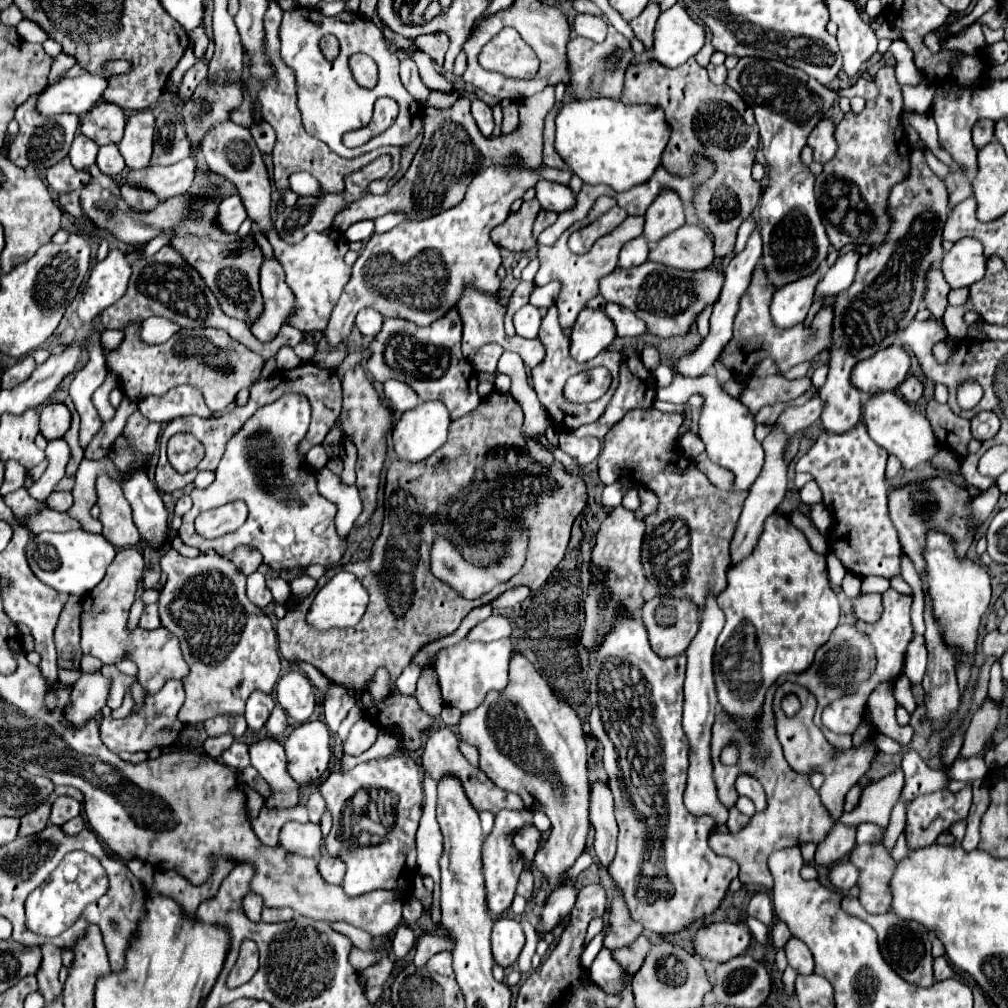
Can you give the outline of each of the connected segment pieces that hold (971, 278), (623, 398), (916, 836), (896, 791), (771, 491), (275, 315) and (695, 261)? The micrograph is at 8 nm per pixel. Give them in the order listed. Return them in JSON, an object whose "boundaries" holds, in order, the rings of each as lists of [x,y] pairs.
{"boundaries":[[[[974,237],[960,239],[942,259],[942,273],[952,289],[968,287],[984,277],[986,257],[980,241]]],[[[624,349],[622,351],[624,359],[636,359],[634,361],[626,361],[620,367],[620,383],[618,389],[612,397],[612,401],[608,403],[608,409],[604,411],[604,417],[600,417],[600,421],[592,423],[592,425],[582,425],[574,431],[576,437],[598,437],[604,439],[604,435],[610,431],[610,427],[620,421],[620,417],[626,415],[626,411],[634,409],[634,407],[652,407],[654,397],[656,397],[656,379],[654,375],[642,365],[640,355],[632,349]]],[[[964,787],[958,793],[944,793],[944,791],[934,791],[928,795],[920,795],[916,799],[912,799],[910,803],[906,803],[906,843],[908,849],[922,849],[928,845],[934,845],[938,835],[942,831],[948,831],[948,827],[958,821],[958,819],[966,819],[968,809],[972,805],[972,787]]],[[[901,768],[886,775],[878,783],[870,783],[862,793],[858,809],[844,813],[838,819],[838,823],[860,825],[864,821],[870,821],[870,823],[876,823],[880,827],[886,827],[888,817],[890,817],[888,809],[892,809],[896,805],[903,786],[904,774]]],[[[774,431],[770,433],[766,439],[764,439],[764,451],[766,451],[766,463],[764,463],[764,469],[760,473],[760,477],[756,479],[756,483],[752,485],[750,493],[748,493],[748,499],[744,503],[744,509],[742,509],[742,515],[740,515],[740,521],[736,523],[736,533],[732,537],[732,565],[740,563],[742,557],[746,557],[748,553],[752,553],[752,549],[756,547],[756,539],[760,539],[760,533],[764,531],[764,521],[768,515],[772,515],[778,505],[782,503],[784,499],[784,493],[786,493],[786,471],[788,471],[788,465],[784,463],[784,449],[786,449],[786,443],[788,443],[788,437],[782,433],[782,431]]],[[[278,261],[262,263],[260,291],[264,297],[264,313],[252,321],[250,331],[258,341],[268,343],[284,325],[288,325],[288,317],[292,317],[296,307],[296,297],[292,289],[288,289],[284,281],[284,269]]],[[[684,225],[660,239],[650,249],[648,261],[684,271],[708,269],[714,261],[714,243],[702,227]]]]}

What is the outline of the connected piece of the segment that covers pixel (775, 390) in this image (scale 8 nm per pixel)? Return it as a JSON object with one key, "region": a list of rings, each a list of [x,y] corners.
{"region":[[[770,375],[770,377],[750,377],[746,389],[740,395],[740,401],[752,411],[758,413],[766,405],[776,403],[790,403],[800,397],[810,387],[808,377],[800,379],[786,379],[784,375]]]}

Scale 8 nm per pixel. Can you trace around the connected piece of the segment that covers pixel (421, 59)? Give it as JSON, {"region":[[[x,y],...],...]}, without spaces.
{"region":[[[412,51],[410,55],[412,55],[414,63],[418,65],[420,77],[422,77],[422,81],[424,81],[426,87],[430,87],[432,91],[438,91],[438,93],[452,93],[452,87],[454,87],[454,85],[452,85],[442,73],[438,73],[438,71],[432,67],[432,61],[430,61],[430,57],[428,57],[426,53],[422,53],[422,51]]]}

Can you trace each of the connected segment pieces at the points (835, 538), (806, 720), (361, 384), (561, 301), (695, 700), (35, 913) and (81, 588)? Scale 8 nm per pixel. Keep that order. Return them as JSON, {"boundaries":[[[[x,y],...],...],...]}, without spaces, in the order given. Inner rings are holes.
{"boundaries":[[[[860,421],[856,425],[856,429],[842,433],[842,435],[832,435],[828,431],[822,431],[818,435],[818,439],[814,441],[814,445],[808,449],[806,455],[802,455],[796,465],[794,471],[796,473],[810,473],[814,477],[814,481],[818,483],[822,497],[824,497],[824,505],[830,511],[830,521],[832,521],[832,529],[828,533],[828,551],[836,553],[836,557],[844,563],[844,567],[858,575],[860,579],[866,579],[870,575],[876,577],[884,577],[884,579],[892,579],[896,575],[900,575],[900,563],[902,563],[902,547],[896,535],[896,529],[888,517],[888,481],[884,477],[884,469],[886,469],[886,457],[888,453],[884,449],[880,449],[880,445],[876,445],[870,437],[868,431],[864,429],[864,423]]],[[[782,683],[778,689],[776,689],[776,695],[774,695],[774,721],[776,721],[776,735],[778,735],[778,741],[782,745],[782,751],[784,751],[784,757],[788,761],[788,765],[798,771],[798,773],[810,773],[814,769],[818,769],[826,781],[824,785],[820,787],[820,799],[822,799],[822,805],[830,811],[832,819],[838,819],[842,815],[842,803],[844,803],[844,797],[848,793],[848,789],[852,785],[858,783],[860,777],[864,777],[872,765],[872,761],[876,759],[878,755],[878,743],[876,739],[866,739],[860,743],[860,747],[850,747],[846,751],[840,751],[836,749],[834,745],[829,744],[828,739],[824,737],[824,733],[814,725],[814,711],[816,711],[816,699],[814,695],[798,685],[798,683]],[[786,693],[796,693],[802,701],[802,709],[796,717],[784,717],[782,711],[780,711],[780,699],[786,695]]],[[[358,365],[354,371],[348,371],[342,379],[342,389],[344,389],[344,403],[342,403],[342,413],[340,413],[340,421],[342,421],[342,429],[344,433],[352,435],[356,447],[358,447],[358,463],[356,463],[356,487],[360,491],[364,509],[362,515],[358,517],[356,523],[366,523],[372,517],[372,511],[376,507],[376,491],[378,491],[378,481],[380,481],[380,471],[382,471],[382,463],[384,463],[384,453],[386,453],[386,431],[392,425],[392,415],[390,411],[382,405],[382,401],[378,399],[376,389],[372,387],[372,383],[366,379],[362,367]]],[[[628,215],[616,229],[612,229],[612,233],[604,235],[602,239],[598,239],[592,245],[592,249],[588,253],[584,253],[584,255],[558,255],[558,241],[554,245],[550,245],[550,247],[546,247],[542,243],[536,243],[540,269],[538,269],[538,273],[534,277],[534,283],[536,285],[546,285],[552,279],[562,283],[560,295],[556,299],[556,307],[558,307],[558,313],[560,313],[558,321],[560,321],[564,333],[570,333],[578,313],[598,293],[598,281],[618,267],[618,255],[620,255],[620,249],[624,247],[624,243],[640,237],[642,235],[642,227],[644,227],[644,217]]],[[[708,593],[702,609],[700,629],[686,651],[688,657],[686,683],[684,683],[686,703],[684,703],[684,719],[682,719],[684,733],[690,741],[690,771],[688,771],[688,787],[684,793],[684,805],[694,815],[712,815],[716,819],[716,825],[722,825],[728,819],[728,807],[724,807],[716,797],[716,787],[712,781],[712,765],[710,765],[710,729],[718,711],[716,681],[714,681],[714,645],[722,627],[724,627],[724,613],[716,603],[716,595]]],[[[72,851],[64,857],[64,861],[54,869],[54,873],[44,881],[30,897],[26,899],[26,923],[28,929],[44,935],[44,937],[56,937],[64,933],[68,927],[76,923],[76,919],[82,915],[86,905],[98,901],[102,895],[108,893],[108,875],[100,861],[84,851]],[[68,867],[76,867],[76,877],[68,879]]],[[[82,529],[68,533],[38,533],[32,535],[26,545],[26,557],[32,573],[52,589],[64,595],[86,595],[104,577],[106,567],[114,561],[116,549],[102,537],[86,533]]]]}

